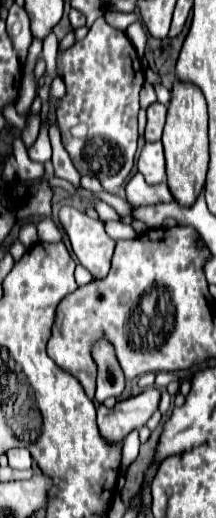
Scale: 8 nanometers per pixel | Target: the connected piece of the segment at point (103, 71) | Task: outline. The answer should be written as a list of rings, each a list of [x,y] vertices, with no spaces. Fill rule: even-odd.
[[[99,16],[95,24],[89,28],[89,34],[83,40],[77,40],[63,54],[61,68],[63,68],[63,82],[67,86],[67,96],[57,100],[55,112],[57,112],[57,126],[63,136],[63,146],[69,152],[79,174],[95,176],[107,192],[113,192],[125,184],[133,168],[138,148],[139,90],[145,82],[139,56],[131,40],[125,36],[125,32],[115,30],[105,22],[103,16]]]

